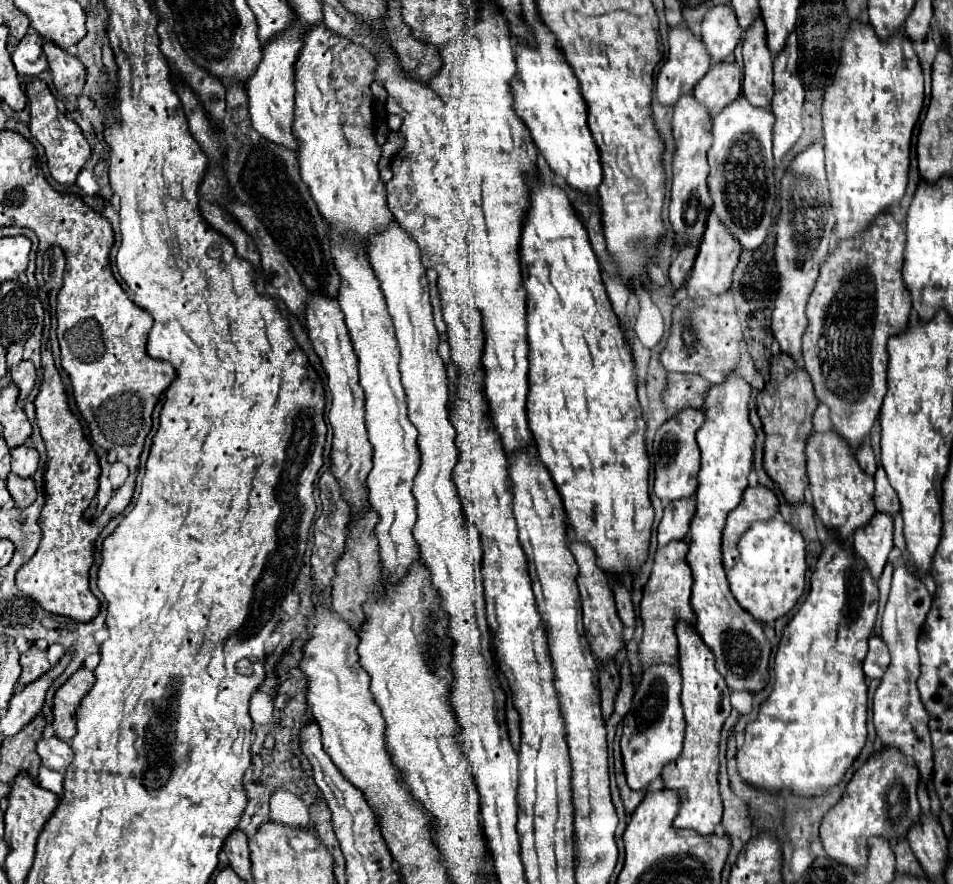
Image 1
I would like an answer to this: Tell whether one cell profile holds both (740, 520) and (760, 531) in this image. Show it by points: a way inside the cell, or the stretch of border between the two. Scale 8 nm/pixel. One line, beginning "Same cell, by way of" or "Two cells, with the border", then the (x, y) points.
Two cells, with the border (727, 571), (732, 570), (736, 565), (737, 559), (739, 559), (738, 542), (750, 529), (750, 526), (754, 522), (769, 520), (776, 516)

